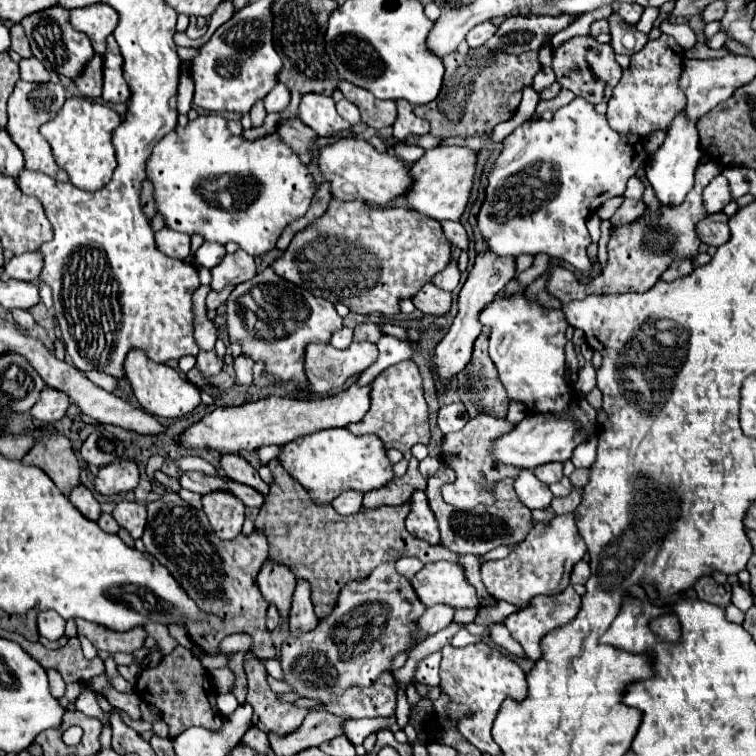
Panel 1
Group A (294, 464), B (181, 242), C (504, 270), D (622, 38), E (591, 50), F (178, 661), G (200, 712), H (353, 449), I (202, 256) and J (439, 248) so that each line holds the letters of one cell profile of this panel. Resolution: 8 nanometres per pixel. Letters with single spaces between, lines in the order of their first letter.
A H
B
C
D
E
F G
I
J

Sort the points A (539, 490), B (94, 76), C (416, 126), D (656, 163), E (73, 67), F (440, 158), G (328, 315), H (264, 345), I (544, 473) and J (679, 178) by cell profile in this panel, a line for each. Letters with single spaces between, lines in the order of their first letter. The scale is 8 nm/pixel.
A
B
C
D J
E
F
G H
I

